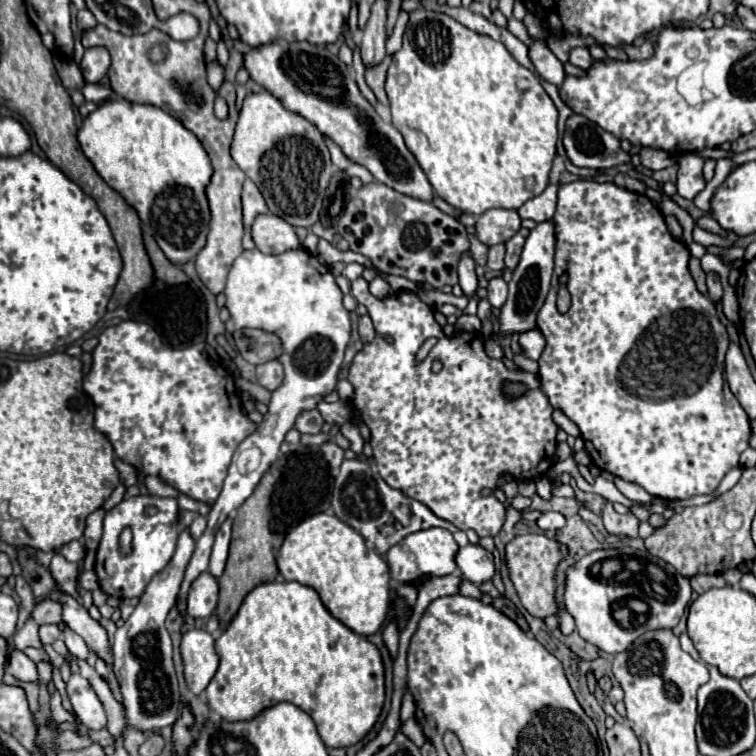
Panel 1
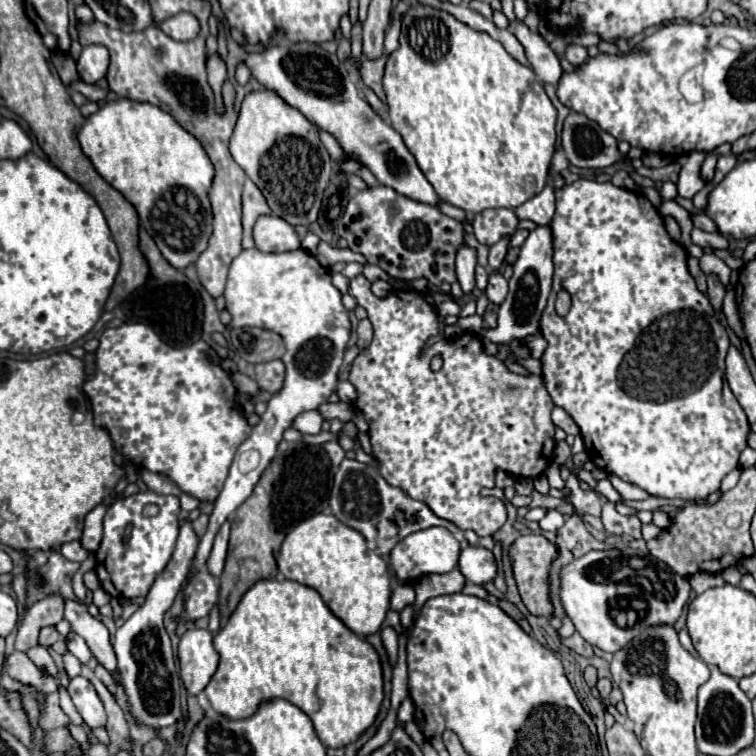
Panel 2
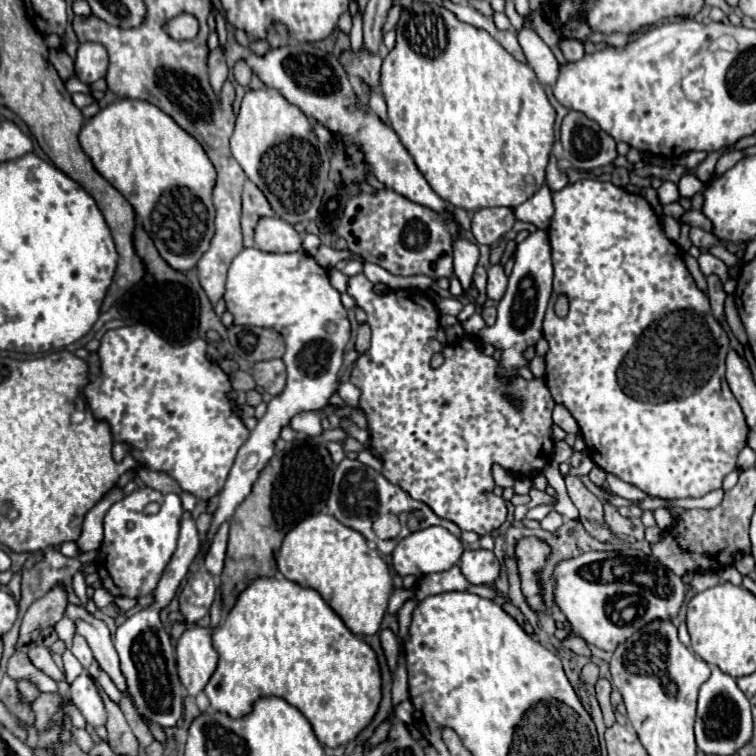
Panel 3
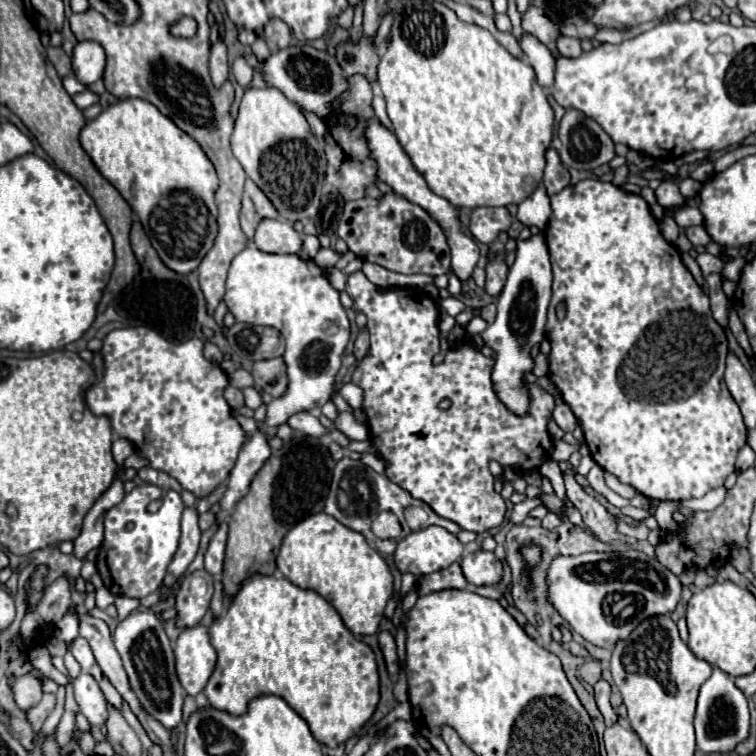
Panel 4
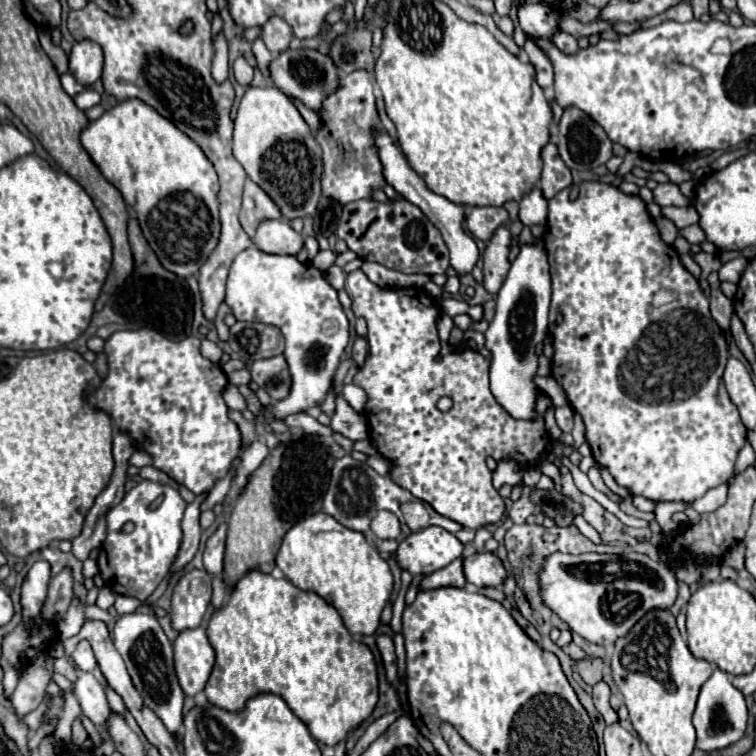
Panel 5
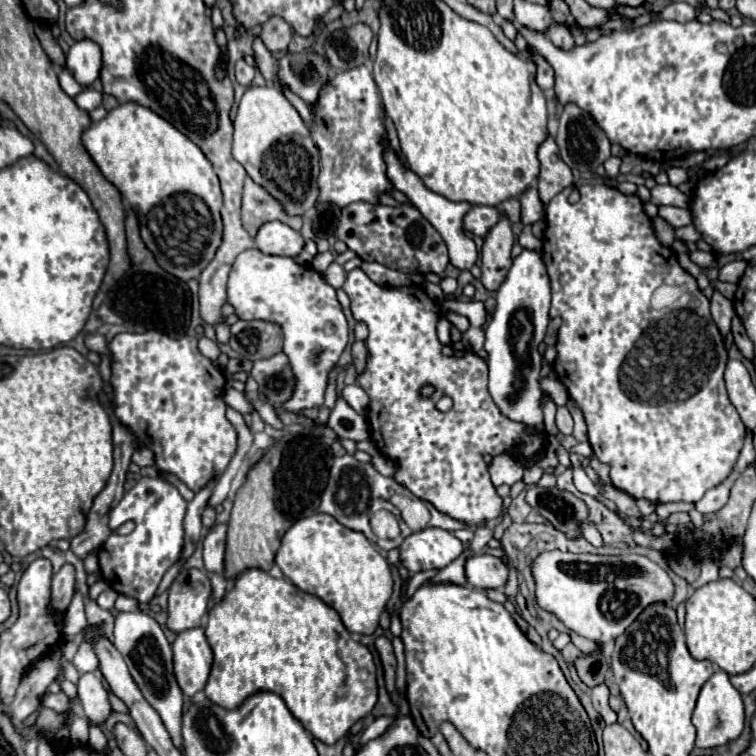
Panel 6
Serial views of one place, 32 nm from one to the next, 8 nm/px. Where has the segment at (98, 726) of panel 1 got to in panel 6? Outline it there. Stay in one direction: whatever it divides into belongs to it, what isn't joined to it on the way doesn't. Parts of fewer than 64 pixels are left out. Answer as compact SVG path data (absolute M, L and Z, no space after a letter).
M90 672L82 674L76 686L78 686L78 702L80 702L86 718L90 722L94 722L96 726L104 724L106 718L112 714L106 686Z

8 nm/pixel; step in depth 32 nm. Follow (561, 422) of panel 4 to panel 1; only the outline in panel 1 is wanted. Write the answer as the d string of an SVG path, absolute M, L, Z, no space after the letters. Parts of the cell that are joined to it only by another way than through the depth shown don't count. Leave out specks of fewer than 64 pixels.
M556 410L552 416L554 416L554 422L556 422L556 424L566 432L566 434L570 434L570 436L574 436L574 438L578 438L578 436L580 436L578 426L576 426L572 420L568 420L562 412L558 412L558 410Z

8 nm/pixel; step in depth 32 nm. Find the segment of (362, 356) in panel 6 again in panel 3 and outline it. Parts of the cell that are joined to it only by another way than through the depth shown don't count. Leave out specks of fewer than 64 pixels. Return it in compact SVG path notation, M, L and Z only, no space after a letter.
M362 322L362 324L360 324L360 328L358 328L358 338L356 338L356 350L358 350L360 354L368 350L370 336L372 336L372 332L370 332L368 324L366 324L366 322Z

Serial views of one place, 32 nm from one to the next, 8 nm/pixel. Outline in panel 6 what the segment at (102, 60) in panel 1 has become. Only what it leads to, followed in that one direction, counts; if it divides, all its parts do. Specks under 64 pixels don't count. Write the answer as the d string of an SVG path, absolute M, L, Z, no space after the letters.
M92 40L76 42L66 54L66 70L82 86L90 86L94 80L98 80L100 68L102 68L102 52L98 44L92 44Z

